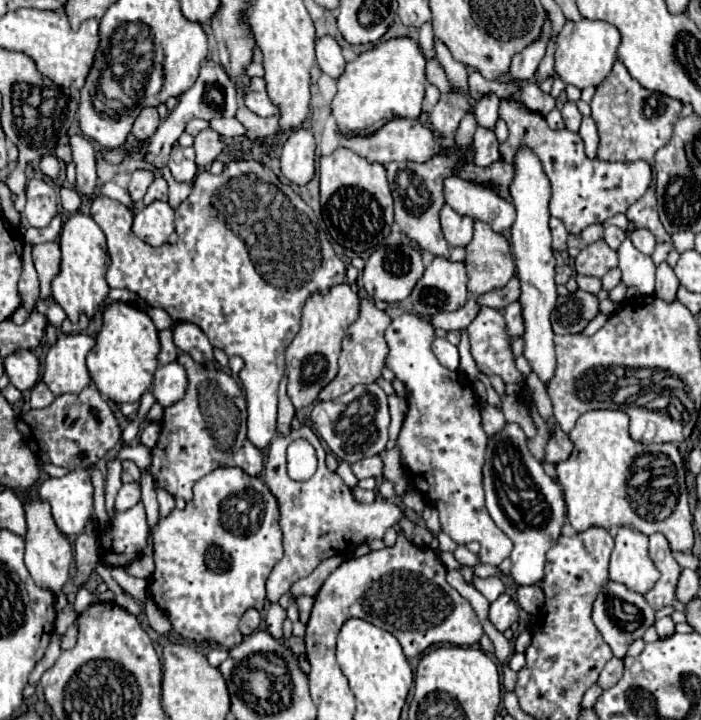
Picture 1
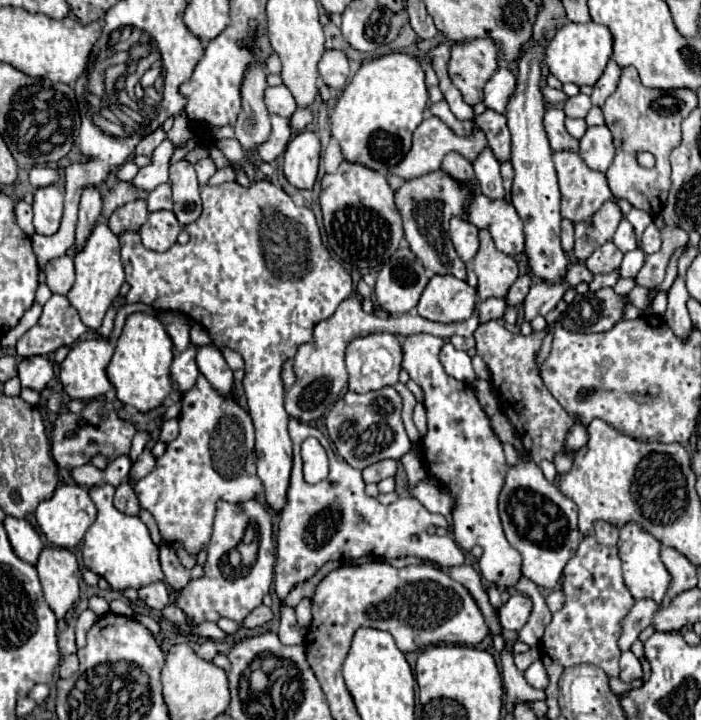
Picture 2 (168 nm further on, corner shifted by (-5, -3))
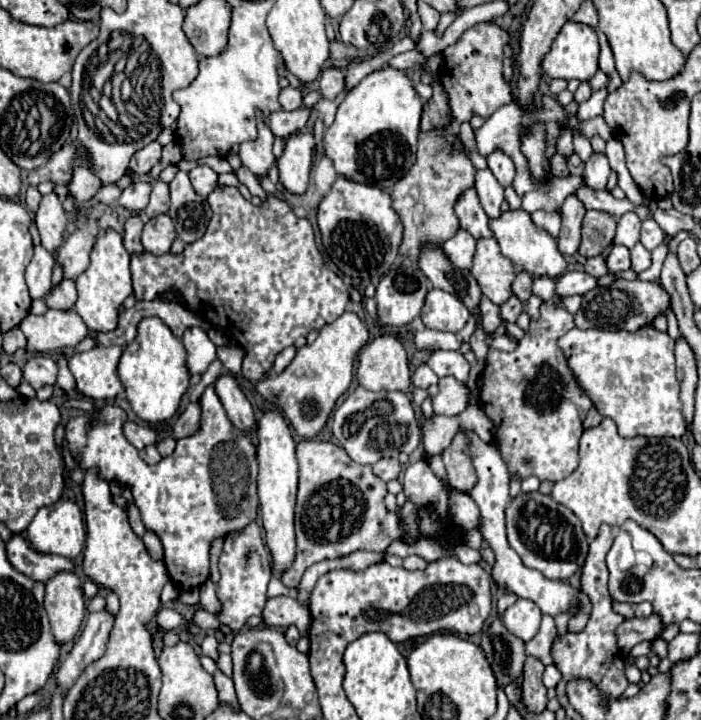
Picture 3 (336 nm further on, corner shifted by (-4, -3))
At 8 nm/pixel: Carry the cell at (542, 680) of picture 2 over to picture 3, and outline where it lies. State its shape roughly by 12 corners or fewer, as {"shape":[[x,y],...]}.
{"shape":[[555,665],[545,667],[543,683],[555,687],[561,673]]}

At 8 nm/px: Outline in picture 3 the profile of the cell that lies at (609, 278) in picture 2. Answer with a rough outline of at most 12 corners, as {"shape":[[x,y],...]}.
{"shape":[[613,247],[607,273],[619,275],[631,267],[629,249]]}

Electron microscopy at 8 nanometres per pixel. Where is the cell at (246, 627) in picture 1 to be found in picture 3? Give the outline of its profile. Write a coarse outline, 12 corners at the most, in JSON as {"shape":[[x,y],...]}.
{"shape":[[291,597],[265,603],[263,623],[273,627],[297,625],[307,635],[311,615]]}

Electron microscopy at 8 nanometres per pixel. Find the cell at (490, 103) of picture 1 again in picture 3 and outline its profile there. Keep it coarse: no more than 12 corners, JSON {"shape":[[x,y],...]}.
{"shape":[[499,149],[487,165],[503,187],[515,177],[513,159]]}

